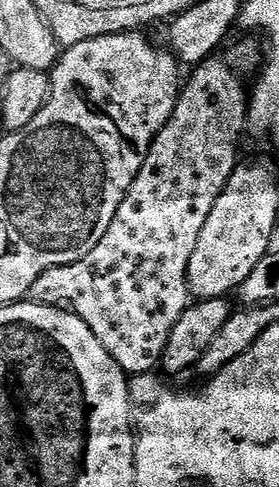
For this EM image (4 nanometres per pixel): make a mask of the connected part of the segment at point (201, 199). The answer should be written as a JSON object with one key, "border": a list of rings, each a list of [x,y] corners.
{"border":[[[255,40],[241,41],[227,56],[228,62],[232,65],[226,64],[225,61],[219,59],[204,60],[202,64],[192,71],[195,73],[188,80],[186,77],[185,87],[179,93],[179,100],[175,103],[175,109],[169,118],[169,122],[165,122],[165,126],[157,134],[155,141],[152,142],[149,154],[141,166],[133,186],[129,186],[129,190],[125,194],[113,222],[109,222],[109,230],[105,230],[105,238],[101,238],[101,242],[97,242],[97,246],[93,250],[89,250],[89,254],[85,254],[85,258],[81,258],[81,262],[73,262],[69,266],[57,266],[53,270],[41,274],[41,278],[37,278],[37,282],[33,282],[29,293],[30,299],[36,304],[44,304],[50,308],[60,308],[66,312],[75,313],[77,318],[81,318],[81,322],[85,322],[85,326],[89,326],[89,330],[93,330],[93,334],[97,334],[97,342],[101,342],[101,346],[105,346],[105,350],[109,350],[109,354],[115,359],[117,366],[121,366],[123,371],[128,374],[151,374],[160,367],[163,351],[169,342],[169,334],[173,330],[173,326],[177,326],[181,314],[189,306],[189,293],[187,291],[189,258],[193,258],[193,249],[197,247],[197,238],[201,238],[201,230],[205,227],[205,222],[209,219],[209,214],[213,210],[217,198],[225,190],[235,165],[240,159],[239,148],[235,143],[242,138],[243,131],[248,131],[249,128],[247,118],[249,92],[246,87],[243,89],[243,80],[235,73],[235,68],[240,68],[243,72],[253,71],[252,73],[254,73],[261,64],[261,56],[259,60],[259,44]]]}

